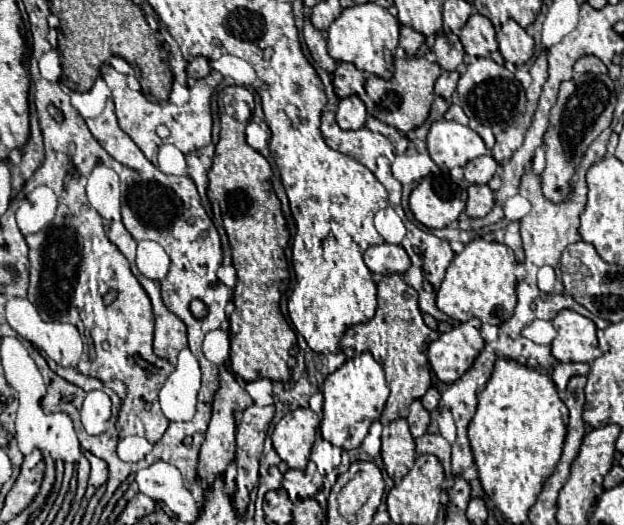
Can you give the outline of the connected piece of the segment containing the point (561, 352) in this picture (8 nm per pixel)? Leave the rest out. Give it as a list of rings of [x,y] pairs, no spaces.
[[[560,311],[552,325],[556,337],[552,341],[552,355],[560,363],[592,363],[602,355],[596,339],[596,325],[576,311]]]

